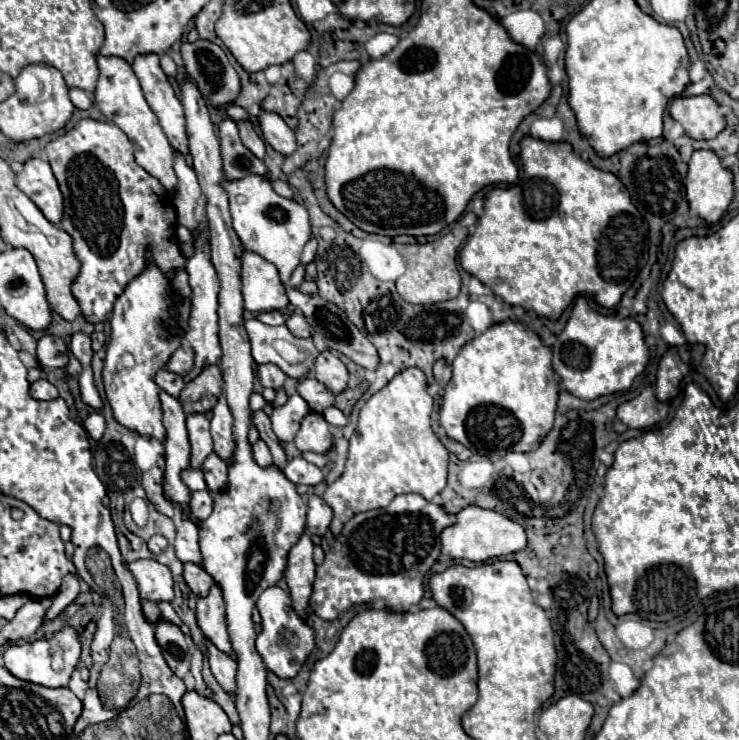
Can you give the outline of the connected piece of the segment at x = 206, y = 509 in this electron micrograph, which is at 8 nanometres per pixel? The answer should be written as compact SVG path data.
M199 490L199 492L191 492L191 500L189 500L189 512L197 518L197 520L205 520L213 510L213 498L209 490Z

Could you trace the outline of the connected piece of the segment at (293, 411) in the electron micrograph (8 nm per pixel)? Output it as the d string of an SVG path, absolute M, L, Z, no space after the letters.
M299 394L289 396L287 404L275 408L271 414L271 428L273 428L275 436L279 438L279 442L291 442L299 430L301 420L309 412L311 412L309 404Z

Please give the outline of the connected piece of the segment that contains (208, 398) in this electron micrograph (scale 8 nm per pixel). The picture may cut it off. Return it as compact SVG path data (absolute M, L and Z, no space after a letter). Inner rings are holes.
M207 366L195 380L191 380L189 384L185 384L185 388L179 394L179 402L183 404L185 414L207 414L219 394L223 392L223 378L221 378L221 370L217 366Z

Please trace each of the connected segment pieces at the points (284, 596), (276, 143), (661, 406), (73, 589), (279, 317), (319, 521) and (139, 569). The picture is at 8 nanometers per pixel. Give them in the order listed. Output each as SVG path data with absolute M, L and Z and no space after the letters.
M271 586L257 598L257 610L263 618L261 634L257 636L257 652L261 654L265 666L279 674L281 678L295 678L305 664L309 652L315 648L315 632L291 610L289 594L279 588Z
M259 110L259 128L263 132L263 138L281 154L291 154L295 150L295 134L293 130L285 124L285 120L271 110Z
M645 388L637 398L617 408L617 418L629 428L651 428L667 418L667 404L655 398L653 388Z
M67 574L67 578L63 578L63 584L61 584L59 592L53 596L51 608L45 612L43 622L49 622L49 620L53 620L59 612L63 612L63 610L75 600L77 594L79 594L79 580L77 580L75 574Z
M273 310L273 312L261 312L261 314L257 314L257 320L263 322L263 324L269 324L269 326L281 326L281 324L285 324L287 316L283 312Z
M311 494L307 500L307 524L305 524L307 534L323 536L331 524L331 518L333 510L323 502L323 498Z
M135 560L129 562L129 570L137 582L139 594L143 600L167 600L171 602L173 598L173 578L171 570L157 562L157 560Z

